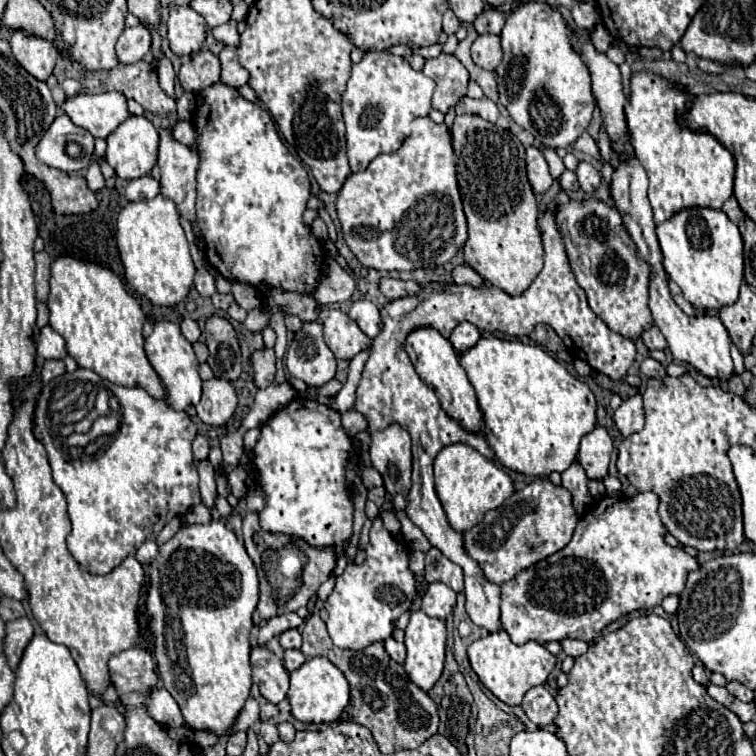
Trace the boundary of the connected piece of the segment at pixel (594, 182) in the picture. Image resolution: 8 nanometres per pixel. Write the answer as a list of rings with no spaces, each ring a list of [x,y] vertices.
[[[579,161],[575,173],[577,173],[577,179],[579,179],[581,189],[587,195],[593,195],[597,191],[597,187],[601,185],[601,173],[591,163],[587,163],[587,161]]]

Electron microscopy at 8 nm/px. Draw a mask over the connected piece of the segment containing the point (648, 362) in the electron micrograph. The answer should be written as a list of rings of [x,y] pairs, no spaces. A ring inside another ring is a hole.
[[[645,359],[643,363],[641,363],[641,373],[643,375],[647,375],[647,377],[655,377],[655,379],[663,379],[663,377],[667,377],[667,369],[665,369],[665,365],[663,363],[659,363],[659,361],[655,361],[655,359]]]

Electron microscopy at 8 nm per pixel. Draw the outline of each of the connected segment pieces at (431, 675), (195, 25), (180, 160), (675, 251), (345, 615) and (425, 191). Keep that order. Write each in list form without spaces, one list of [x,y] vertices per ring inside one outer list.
[[[413,611],[405,629],[407,659],[403,663],[409,679],[423,691],[429,691],[443,671],[445,661],[445,623]]]
[[[173,7],[169,13],[169,45],[175,55],[197,53],[207,37],[207,25],[191,7]]]
[[[159,129],[161,195],[175,201],[179,215],[195,225],[195,175],[199,155],[173,139],[173,129]]]
[[[709,207],[681,209],[671,219],[659,223],[655,227],[655,233],[661,243],[665,271],[669,279],[673,279],[681,287],[683,297],[689,303],[713,313],[713,311],[719,311],[723,305],[737,301],[739,285],[743,281],[743,239],[737,225],[721,209],[709,209]]]
[[[381,519],[373,521],[371,541],[365,547],[365,563],[349,563],[343,575],[335,579],[335,587],[325,601],[329,613],[327,629],[331,641],[341,649],[365,649],[375,641],[385,641],[395,629],[395,621],[409,611],[417,593],[413,573],[409,571],[409,549],[405,543],[393,539],[383,527]]]
[[[429,117],[413,119],[413,131],[397,151],[377,155],[365,171],[353,173],[345,179],[341,191],[337,193],[335,207],[343,239],[365,267],[413,271],[439,267],[451,261],[467,241],[467,223],[461,207],[455,153],[447,125],[439,125]]]

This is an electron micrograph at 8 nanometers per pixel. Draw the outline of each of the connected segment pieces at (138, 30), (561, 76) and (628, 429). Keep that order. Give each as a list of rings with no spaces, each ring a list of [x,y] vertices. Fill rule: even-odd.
[[[143,25],[127,27],[119,37],[115,51],[117,51],[117,61],[121,65],[131,65],[141,59],[147,59],[151,53],[151,33]]]
[[[525,3],[517,11],[513,11],[501,31],[501,47],[503,47],[503,61],[497,67],[497,83],[499,83],[499,101],[507,107],[511,119],[525,127],[529,133],[533,133],[535,141],[545,147],[571,147],[575,139],[587,129],[595,99],[591,93],[591,77],[581,61],[581,57],[575,53],[571,45],[571,33],[565,25],[565,19],[559,11],[553,11],[545,3]],[[547,13],[549,19],[539,19],[539,15]]]
[[[633,395],[633,397],[625,399],[621,403],[621,407],[615,411],[613,421],[615,421],[615,425],[623,437],[629,437],[629,435],[641,431],[645,425],[641,395]]]

